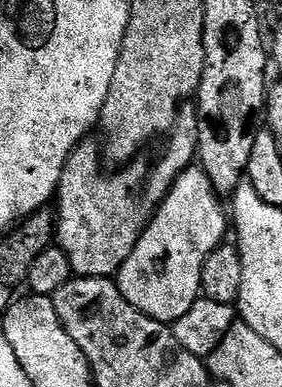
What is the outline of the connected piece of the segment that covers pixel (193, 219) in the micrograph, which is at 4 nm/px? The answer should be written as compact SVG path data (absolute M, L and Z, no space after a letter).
M194 165L179 176L172 189L166 193L160 207L154 210L145 232L139 237L131 257L115 276L125 300L135 309L142 311L155 321L172 325L191 309L191 305L201 295L201 274L207 257L215 248L222 246L227 227L227 211L221 208L222 200L211 181L205 176L200 166Z

